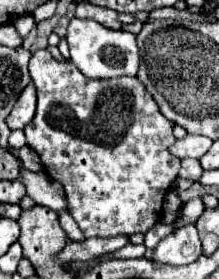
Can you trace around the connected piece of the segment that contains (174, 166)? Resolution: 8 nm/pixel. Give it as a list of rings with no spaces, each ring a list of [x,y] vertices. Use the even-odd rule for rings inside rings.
[[[36,50],[36,52],[32,54],[32,58],[30,58],[30,76],[32,76],[32,82],[34,82],[34,86],[36,86],[38,108],[36,108],[34,120],[24,128],[28,146],[32,146],[32,148],[36,150],[36,154],[40,156],[42,166],[44,166],[44,170],[48,172],[48,176],[52,176],[54,180],[58,180],[58,182],[64,186],[66,200],[68,200],[68,206],[70,206],[70,210],[72,210],[72,218],[76,220],[76,224],[80,226],[80,230],[84,232],[84,236],[86,236],[86,238],[92,238],[92,236],[120,236],[120,234],[132,236],[132,234],[136,234],[136,232],[146,234],[146,232],[160,220],[164,198],[166,198],[166,194],[170,192],[170,186],[172,186],[172,182],[176,180],[178,170],[180,170],[180,160],[168,152],[168,146],[176,140],[174,134],[172,134],[172,126],[174,126],[174,124],[172,124],[168,118],[164,118],[164,116],[160,114],[160,110],[158,110],[158,106],[156,106],[152,94],[148,94],[148,90],[144,90],[144,84],[142,84],[138,78],[128,78],[128,76],[110,78],[110,80],[86,78],[72,62],[54,60],[48,50]]]

